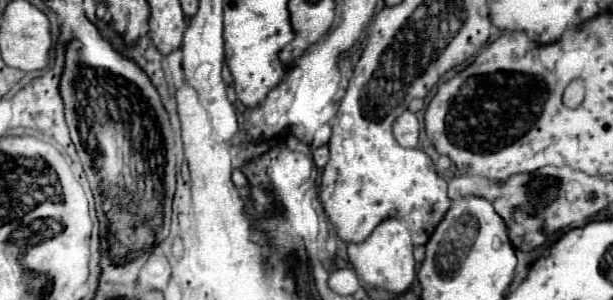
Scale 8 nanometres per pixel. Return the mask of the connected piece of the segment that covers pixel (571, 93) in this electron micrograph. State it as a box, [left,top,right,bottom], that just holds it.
[563,81,583,107]

